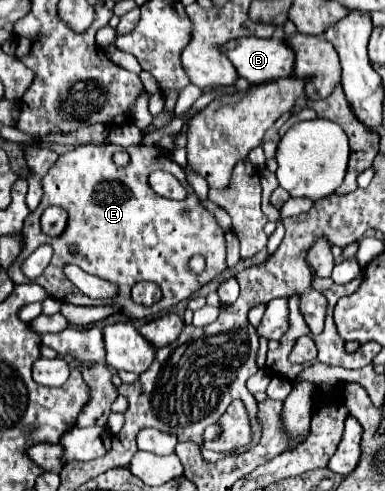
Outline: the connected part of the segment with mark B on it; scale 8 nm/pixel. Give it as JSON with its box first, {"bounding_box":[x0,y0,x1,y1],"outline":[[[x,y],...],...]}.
{"bounding_box":[221,37,293,83],"outline":[[[241,37],[223,43],[221,51],[235,65],[239,77],[249,83],[267,83],[293,73],[293,51],[283,39]]]}

